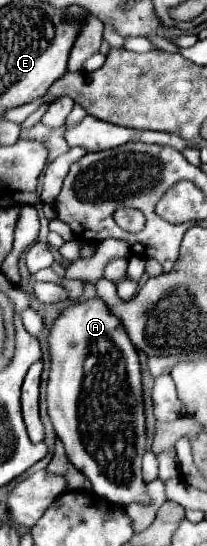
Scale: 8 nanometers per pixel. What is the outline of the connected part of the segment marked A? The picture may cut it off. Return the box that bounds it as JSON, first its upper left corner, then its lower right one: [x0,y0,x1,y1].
[46,298,150,506]

